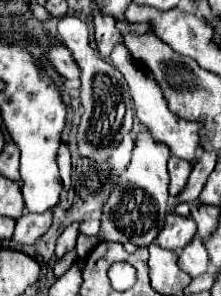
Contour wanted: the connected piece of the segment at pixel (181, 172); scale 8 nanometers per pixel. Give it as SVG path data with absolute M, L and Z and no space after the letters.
M177 156L169 158L169 176L171 176L169 194L173 198L177 198L183 192L187 180L189 180L189 174L191 174L191 164L187 160L181 160Z

